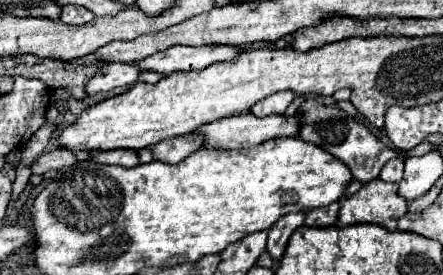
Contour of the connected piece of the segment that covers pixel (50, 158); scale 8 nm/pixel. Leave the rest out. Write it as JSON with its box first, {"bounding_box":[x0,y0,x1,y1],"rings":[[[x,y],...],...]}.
{"bounding_box":[30,149,60,175],"rings":[[[60,149],[56,151],[50,151],[50,153],[42,153],[38,159],[34,159],[34,163],[30,165],[32,173],[34,175],[42,175],[46,173],[48,169],[56,169],[60,167]]]}

